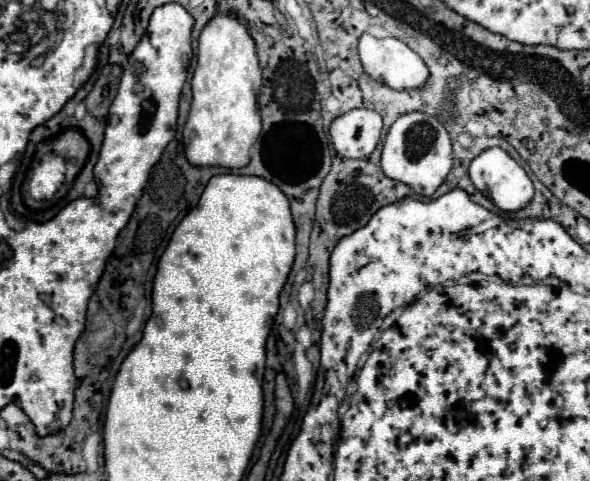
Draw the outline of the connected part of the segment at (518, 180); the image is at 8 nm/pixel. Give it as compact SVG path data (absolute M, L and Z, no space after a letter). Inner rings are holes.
M489 147L489 149L481 151L469 165L469 177L471 177L473 185L483 195L487 195L501 211L517 211L517 209L521 209L525 203L529 203L533 199L533 183L531 183L529 175L501 147Z

